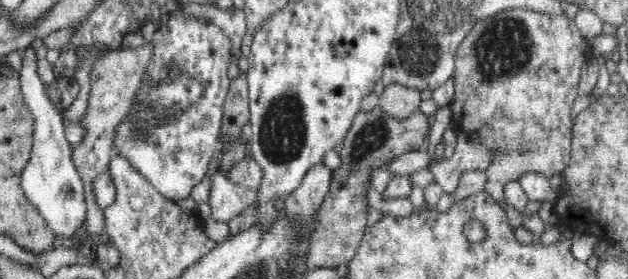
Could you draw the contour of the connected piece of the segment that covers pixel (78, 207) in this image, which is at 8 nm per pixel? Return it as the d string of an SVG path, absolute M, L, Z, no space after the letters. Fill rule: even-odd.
M33 46L24 49L19 69L23 97L26 97L27 108L34 115L32 133L34 147L27 167L21 173L21 186L32 205L35 205L48 222L48 227L55 235L75 235L75 231L85 221L85 198L83 182L72 159L73 149L65 138L61 111L51 101L49 88L39 77L39 59Z

